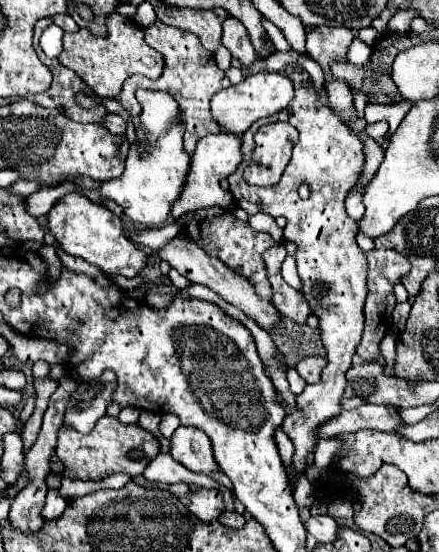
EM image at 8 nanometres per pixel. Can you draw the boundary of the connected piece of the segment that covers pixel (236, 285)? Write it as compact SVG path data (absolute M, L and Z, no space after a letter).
M175 237L169 245L165 245L159 251L159 257L163 261L167 261L171 267L175 267L181 275L185 275L191 283L199 283L209 287L211 291L215 291L221 299L225 299L227 303L239 307L247 317L251 317L263 331L271 331L277 327L277 323L281 323L281 315L279 311L273 307L273 303L269 299L263 299L257 295L255 285L245 279L243 275L237 275L235 271L231 271L227 265L223 265L219 259L205 255L205 251L201 247L197 247L193 241L183 239L183 237Z

